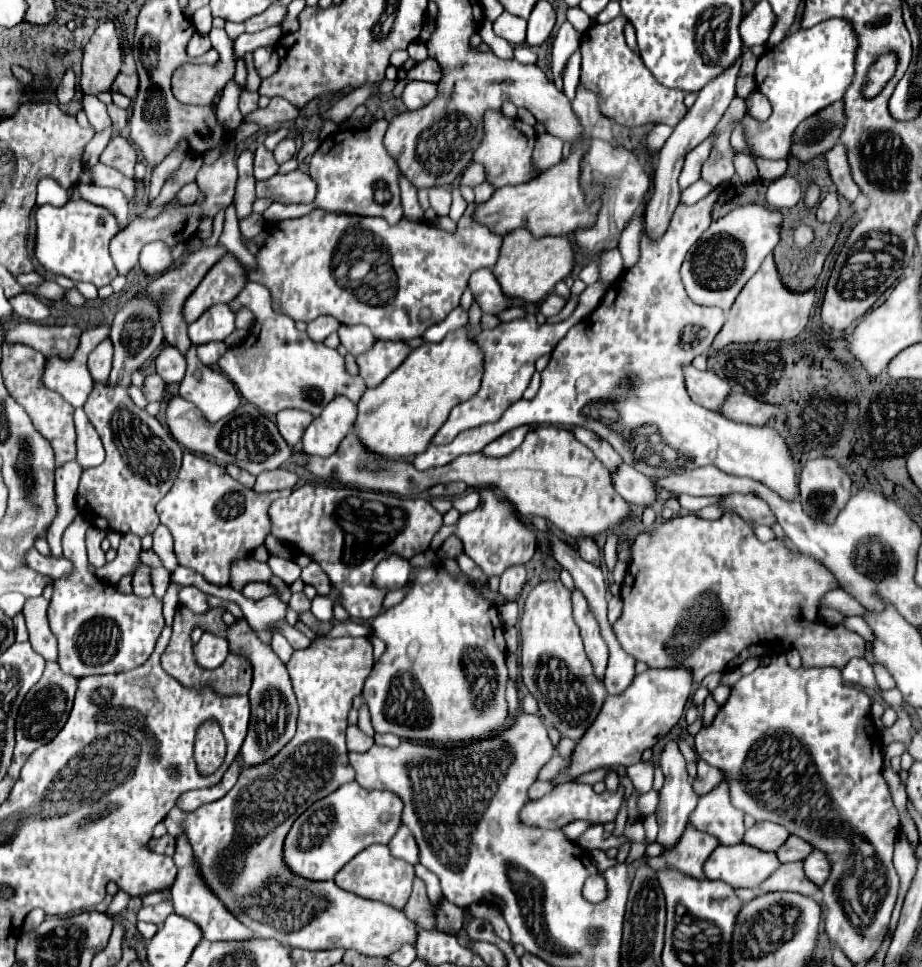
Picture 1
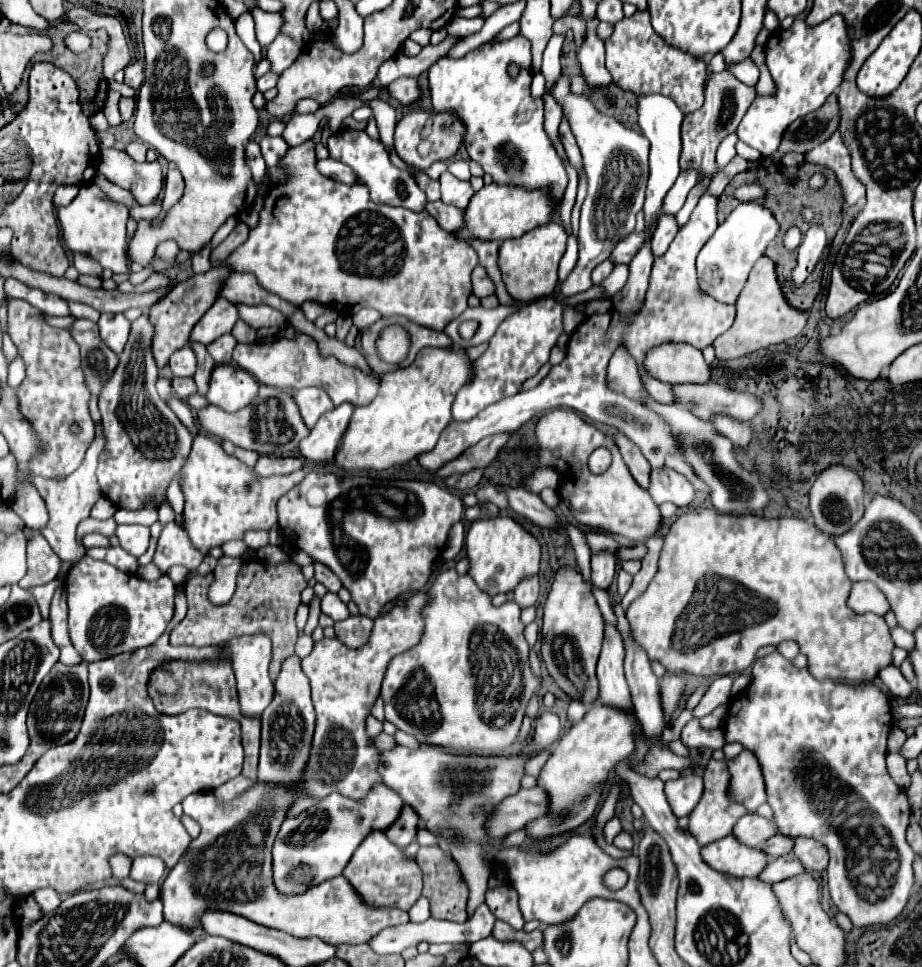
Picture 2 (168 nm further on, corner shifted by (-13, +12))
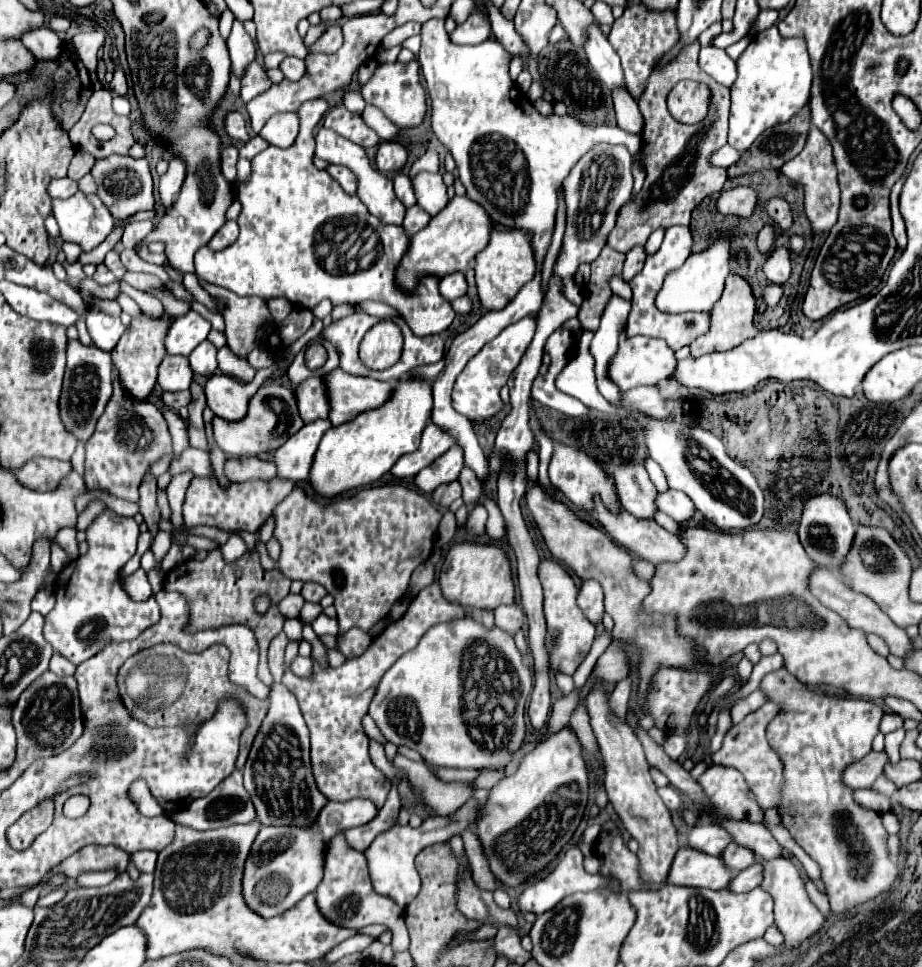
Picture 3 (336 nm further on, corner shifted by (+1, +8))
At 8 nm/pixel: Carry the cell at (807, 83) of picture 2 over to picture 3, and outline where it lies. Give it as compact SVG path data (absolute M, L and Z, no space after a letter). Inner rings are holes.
M776 26L756 34L736 60L736 66L738 78L730 86L732 110L728 144L744 152L764 130L790 120L808 102L812 70L806 42L802 42L802 38L782 38Z

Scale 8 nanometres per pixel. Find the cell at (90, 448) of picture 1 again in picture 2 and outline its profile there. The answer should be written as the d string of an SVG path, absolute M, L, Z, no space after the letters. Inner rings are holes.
M96 424L96 438L90 444L84 462L80 464L80 468L66 476L64 480L46 480L46 478L34 478L34 486L40 490L46 508L50 512L50 522L48 526L42 530L42 536L48 540L48 544L54 548L54 552L62 558L62 560L70 560L70 562L78 562L84 556L84 548L78 546L76 542L76 526L80 524L80 520L90 516L92 506L96 504L96 500L102 496L100 494L100 486L96 482L96 466L98 466L98 458L104 450L104 430L102 424Z

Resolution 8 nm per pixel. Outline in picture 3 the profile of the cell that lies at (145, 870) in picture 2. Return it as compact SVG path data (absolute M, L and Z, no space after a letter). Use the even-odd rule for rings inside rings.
M140 850L140 852L134 852L130 854L130 860L138 866L140 872L154 872L156 868L156 852L152 850Z

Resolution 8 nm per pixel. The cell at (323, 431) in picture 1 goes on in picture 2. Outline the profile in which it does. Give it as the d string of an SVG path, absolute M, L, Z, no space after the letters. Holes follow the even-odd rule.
M344 402L320 416L314 430L300 442L300 450L308 460L330 460L336 456L342 436L350 424L354 406Z

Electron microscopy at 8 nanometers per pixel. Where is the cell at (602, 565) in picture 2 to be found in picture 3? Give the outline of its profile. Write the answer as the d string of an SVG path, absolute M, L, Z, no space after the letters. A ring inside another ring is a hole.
M586 580L580 588L580 594L578 594L578 606L592 624L602 622L602 616L604 616L602 600L604 600L604 596L602 596L600 584L594 580Z

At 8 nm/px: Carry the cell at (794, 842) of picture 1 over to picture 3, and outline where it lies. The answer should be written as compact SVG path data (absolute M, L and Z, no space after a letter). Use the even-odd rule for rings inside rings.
M728 844L726 850L722 852L722 862L724 862L724 866L726 866L728 870L740 872L740 870L744 870L746 866L754 864L754 862L756 862L756 856L754 856L754 852L746 850L746 848L742 848L742 846Z

